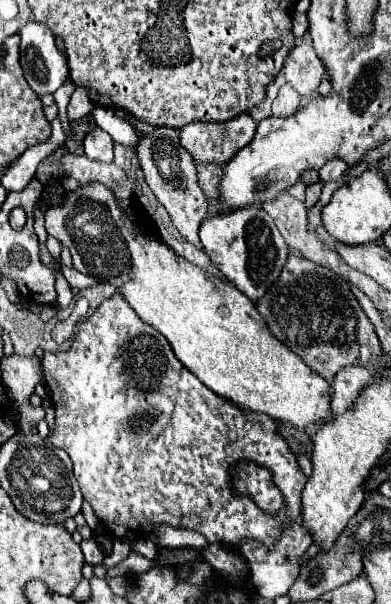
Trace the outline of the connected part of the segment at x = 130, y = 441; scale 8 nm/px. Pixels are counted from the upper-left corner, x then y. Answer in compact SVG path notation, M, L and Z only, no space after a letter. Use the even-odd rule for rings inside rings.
M121 292L113 294L109 300L105 300L87 320L83 320L79 324L79 332L73 340L73 346L67 350L67 352L59 352L59 354L51 354L51 352L45 352L43 356L43 382L53 398L53 404L55 404L55 422L57 422L57 430L49 436L49 440L63 448L71 462L73 462L73 470L75 470L75 478L79 482L79 488L85 496L87 502L91 502L97 518L119 538L143 538L143 536L149 536L153 532L153 526L159 524L159 522L165 522L165 524L171 524L175 528L189 528L189 530L197 530L201 532L209 542L219 542L223 544L225 548L231 548L235 550L235 546L243 540L243 538L255 538L255 540L261 540L263 544L271 546L273 542L279 540L279 536L283 534L283 522L287 520L293 520L299 512L301 512L301 490L307 482L307 476L301 472L295 456L291 454L289 446L285 448L285 440L277 434L277 426L275 422L269 418L269 416L263 416L263 414L257 414L257 412L243 412L239 410L237 406L233 406L231 402L223 400L221 396L217 396L213 390L209 390L207 386L203 386L173 354L167 338L163 334L159 334L155 328L151 328L149 324L145 324L137 314L135 310L127 304L127 300L123 298ZM241 460L247 460L247 462L255 462L259 466L267 466L271 472L273 472L273 480L275 484L279 486L279 490L283 492L285 496L285 508L281 510L279 518L275 516L269 516L265 514L261 508L257 508L253 504L253 500L249 496L241 496L237 492L231 490L231 478L229 478L229 466L241 462Z

